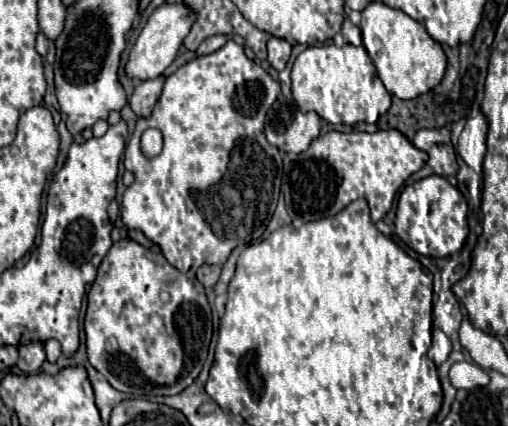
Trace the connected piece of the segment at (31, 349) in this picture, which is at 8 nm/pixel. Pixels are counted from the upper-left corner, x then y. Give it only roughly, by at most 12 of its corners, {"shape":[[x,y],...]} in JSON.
{"shape":[[31,343],[19,349],[17,369],[31,375],[45,361],[43,343]]}

